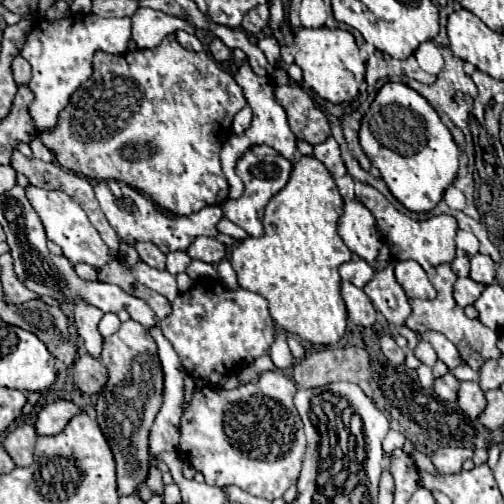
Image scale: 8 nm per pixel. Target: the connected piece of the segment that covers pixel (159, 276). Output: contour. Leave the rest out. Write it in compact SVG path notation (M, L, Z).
M138 261L130 271L132 271L132 275L134 275L142 285L146 285L148 289L154 289L156 293L164 295L168 301L174 301L176 295L180 293L180 291L178 291L178 285L176 285L176 277L170 275L168 271L152 269L152 267L148 267L146 263L142 263L142 261Z

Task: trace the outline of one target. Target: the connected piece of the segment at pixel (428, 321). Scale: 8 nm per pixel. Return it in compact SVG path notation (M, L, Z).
M438 265L438 267L432 267L430 269L430 283L436 287L438 295L434 301L426 301L426 299L410 299L410 305L412 305L412 315L410 319L406 321L406 325L416 331L416 333L424 333L424 331L440 331L444 333L454 345L456 349L460 351L464 363L468 363L474 371L480 369L480 365L486 361L486 359L496 359L500 357L500 349L496 347L496 341L498 341L498 335L488 329L484 323L480 323L478 319L468 319L464 315L464 309L454 301L452 297L452 285L456 281L456 275L452 273L450 265Z

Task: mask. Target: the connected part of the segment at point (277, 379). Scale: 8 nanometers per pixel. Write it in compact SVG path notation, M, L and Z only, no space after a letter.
M266 371L254 383L246 383L238 389L210 389L208 385L194 391L190 407L180 421L180 445L178 455L182 461L190 463L200 471L208 485L228 487L236 485L250 495L264 499L278 499L286 493L290 483L298 479L302 469L302 459L306 451L306 437L302 429L300 415L292 403L296 393L296 383L280 371Z

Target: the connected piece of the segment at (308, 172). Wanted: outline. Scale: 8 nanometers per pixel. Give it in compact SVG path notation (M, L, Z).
M310 155L300 157L300 161L294 163L286 187L280 189L264 209L264 235L260 239L240 241L230 255L230 263L238 275L240 287L262 295L268 301L268 309L276 325L316 345L338 343L344 335L348 319L346 305L340 297L338 275L338 267L352 259L352 251L344 245L342 237L338 235L338 219L342 215L342 207L344 199L338 193L338 187L324 163L316 161L316 157Z

